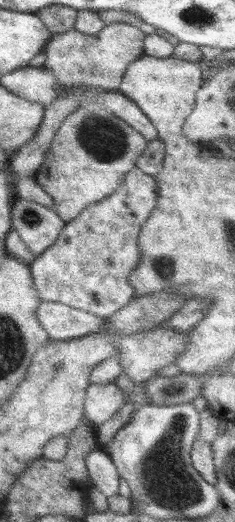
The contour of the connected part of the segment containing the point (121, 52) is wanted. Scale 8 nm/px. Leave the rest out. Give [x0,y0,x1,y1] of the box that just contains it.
[43,23,145,90]

